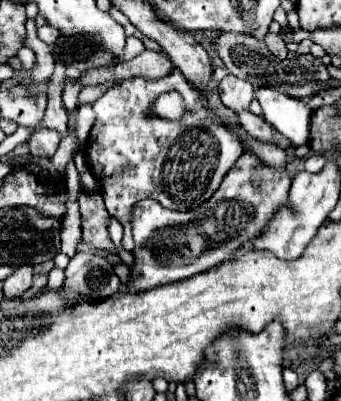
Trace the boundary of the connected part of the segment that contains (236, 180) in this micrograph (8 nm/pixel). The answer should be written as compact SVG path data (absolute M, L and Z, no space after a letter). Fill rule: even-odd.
M242 154L238 166L228 172L214 198L196 208L196 212L166 210L154 200L138 202L132 210L136 254L130 290L142 292L174 284L230 260L236 250L248 246L260 234L278 208L286 206L288 190L290 176L284 170L258 166L256 156ZM252 174L260 178L260 186L252 186Z

